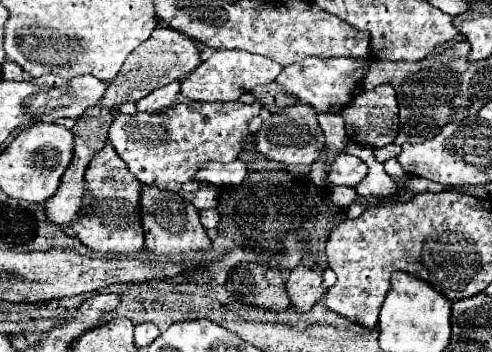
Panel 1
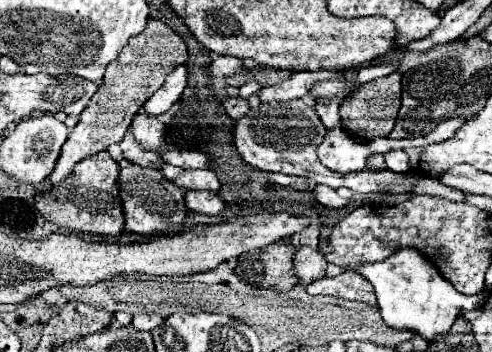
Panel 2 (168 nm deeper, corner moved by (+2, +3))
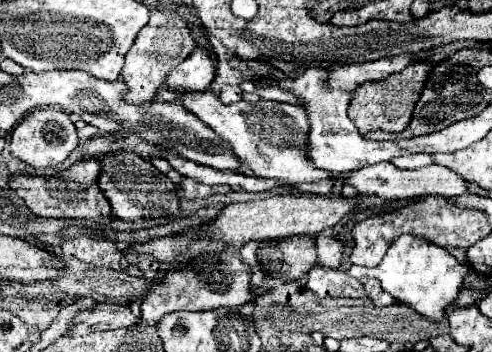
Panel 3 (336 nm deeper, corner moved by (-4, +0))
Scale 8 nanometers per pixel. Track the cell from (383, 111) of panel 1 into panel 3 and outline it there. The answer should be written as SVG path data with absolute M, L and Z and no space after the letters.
M415 61L415 65L407 65L407 69L383 81L367 81L367 85L361 85L349 103L349 119L355 123L357 131L361 135L377 129L389 133L401 133L411 121L415 101L419 101L419 93L423 91L423 81L427 81L427 73L431 71L431 67L435 65L427 61Z

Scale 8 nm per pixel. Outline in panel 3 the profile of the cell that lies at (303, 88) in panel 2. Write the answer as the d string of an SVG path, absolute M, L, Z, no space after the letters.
M397 55L397 57L383 57L369 63L351 63L343 67L333 67L329 75L329 85L333 89L347 89L355 91L365 81L379 81L389 77L391 73L397 73L405 69L409 63L413 63L411 55Z

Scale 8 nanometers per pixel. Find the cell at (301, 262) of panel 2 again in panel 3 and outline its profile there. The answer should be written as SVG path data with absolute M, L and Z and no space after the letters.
M317 235L317 259L323 267L339 267L339 261L343 257L343 243L337 237L331 235Z

